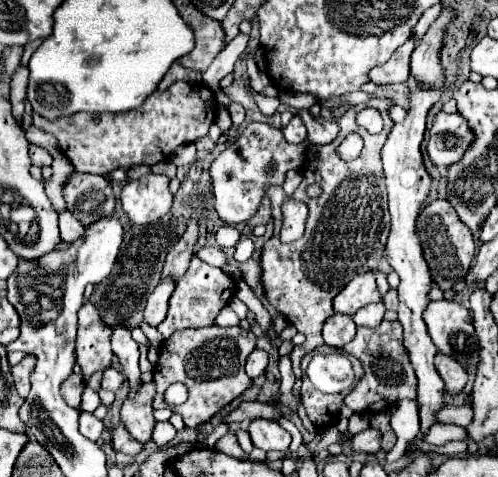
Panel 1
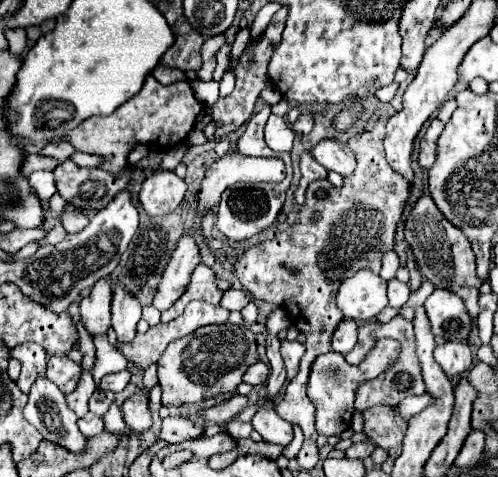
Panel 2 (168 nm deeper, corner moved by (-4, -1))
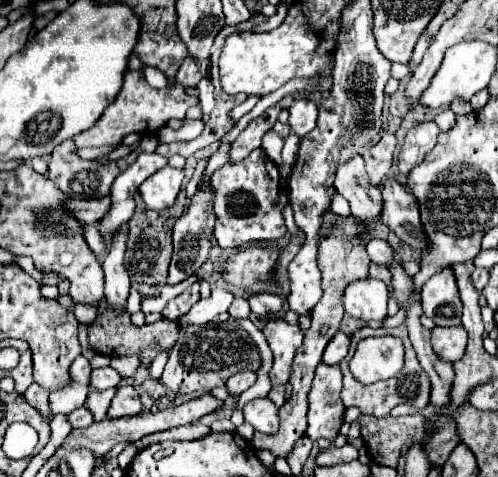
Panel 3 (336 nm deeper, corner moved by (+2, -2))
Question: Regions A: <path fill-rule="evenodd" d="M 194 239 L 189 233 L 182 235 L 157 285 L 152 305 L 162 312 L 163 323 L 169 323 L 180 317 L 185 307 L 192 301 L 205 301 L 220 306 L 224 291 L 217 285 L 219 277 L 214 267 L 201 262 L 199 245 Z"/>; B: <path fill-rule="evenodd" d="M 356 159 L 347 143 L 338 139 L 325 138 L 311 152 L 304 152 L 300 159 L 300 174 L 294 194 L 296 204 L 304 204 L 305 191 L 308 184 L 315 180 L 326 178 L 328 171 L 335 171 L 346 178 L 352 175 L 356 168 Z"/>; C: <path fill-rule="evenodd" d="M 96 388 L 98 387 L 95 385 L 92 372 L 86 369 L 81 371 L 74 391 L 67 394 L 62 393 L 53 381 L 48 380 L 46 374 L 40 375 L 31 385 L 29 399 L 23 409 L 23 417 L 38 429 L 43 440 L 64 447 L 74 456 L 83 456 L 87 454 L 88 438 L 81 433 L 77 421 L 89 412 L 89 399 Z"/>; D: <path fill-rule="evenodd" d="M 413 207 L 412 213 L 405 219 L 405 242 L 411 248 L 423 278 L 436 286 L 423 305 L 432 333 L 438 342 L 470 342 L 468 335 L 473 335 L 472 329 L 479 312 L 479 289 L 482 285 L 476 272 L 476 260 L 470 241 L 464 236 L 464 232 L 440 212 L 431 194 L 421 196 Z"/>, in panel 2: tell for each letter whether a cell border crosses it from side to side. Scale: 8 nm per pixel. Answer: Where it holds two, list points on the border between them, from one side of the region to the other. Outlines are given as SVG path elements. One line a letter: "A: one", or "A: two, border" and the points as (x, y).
A: two, border (201, 262), (191, 272), (185, 290), (162, 312)
B: two, border (310, 152), (310, 155), (328, 170)
C: two, border (65, 394), (67, 406), (78, 418)
D: two, border (436, 288), (446, 288), (454, 292), (465, 304), (473, 325)

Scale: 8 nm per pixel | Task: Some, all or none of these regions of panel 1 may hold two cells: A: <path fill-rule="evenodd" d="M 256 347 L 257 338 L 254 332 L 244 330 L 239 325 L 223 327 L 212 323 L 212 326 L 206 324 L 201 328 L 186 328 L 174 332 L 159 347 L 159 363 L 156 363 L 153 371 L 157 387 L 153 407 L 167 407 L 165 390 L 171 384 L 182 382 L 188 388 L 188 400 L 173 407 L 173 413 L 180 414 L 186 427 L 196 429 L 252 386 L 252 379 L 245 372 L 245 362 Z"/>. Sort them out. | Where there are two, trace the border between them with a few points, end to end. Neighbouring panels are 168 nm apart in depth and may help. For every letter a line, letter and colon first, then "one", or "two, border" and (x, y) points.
A: one

